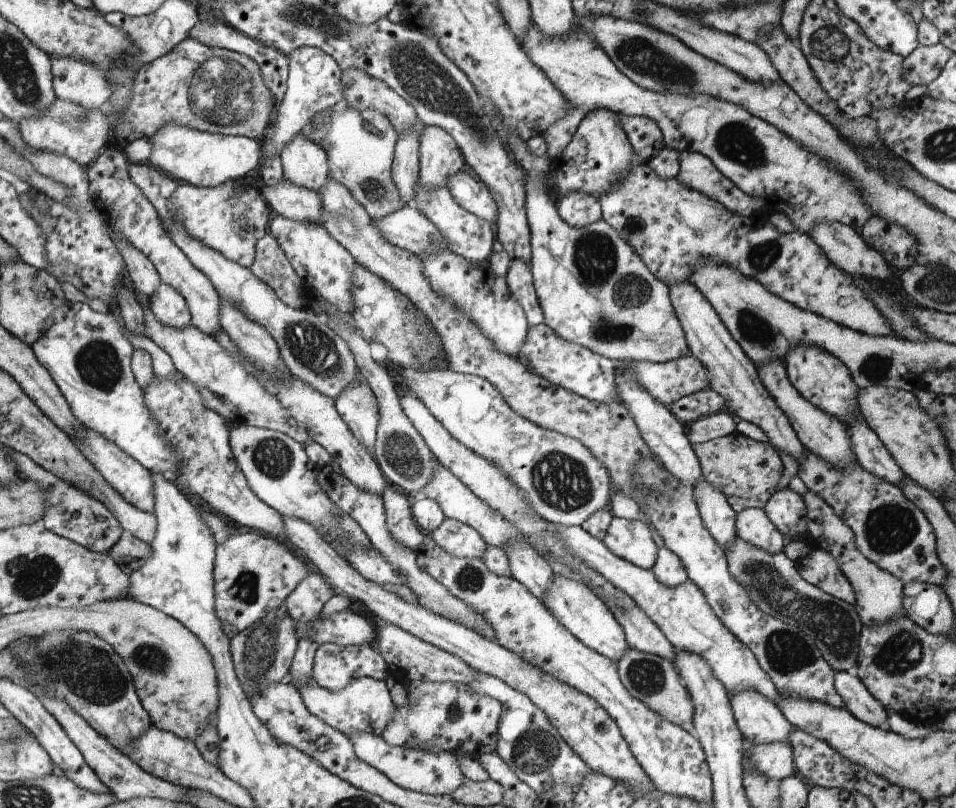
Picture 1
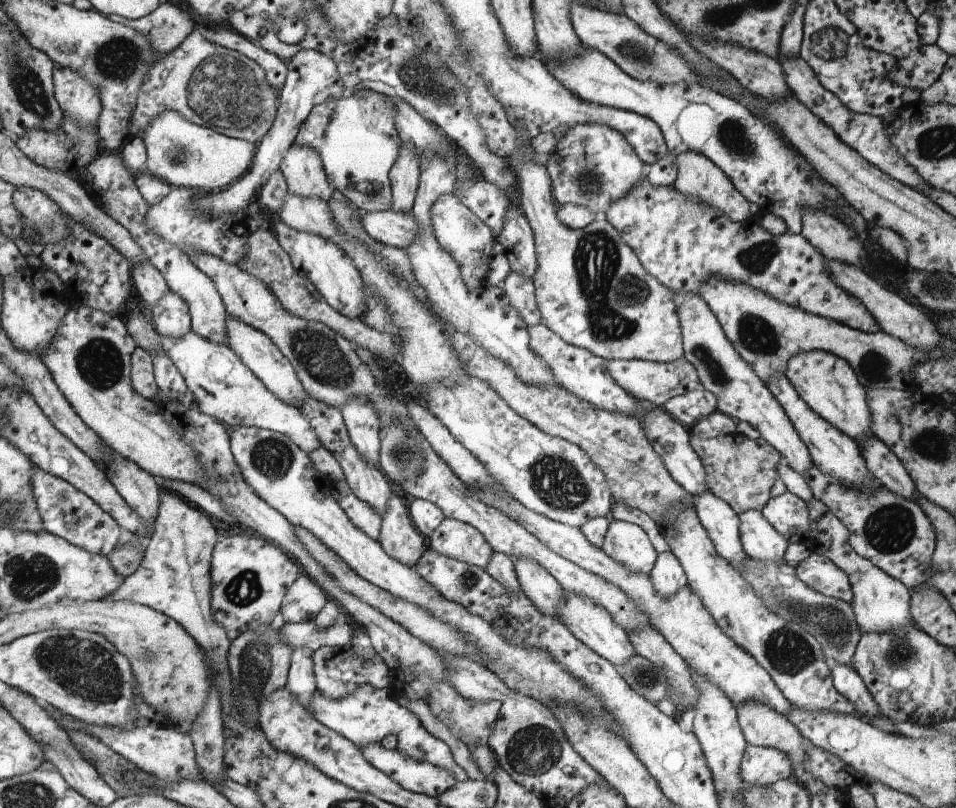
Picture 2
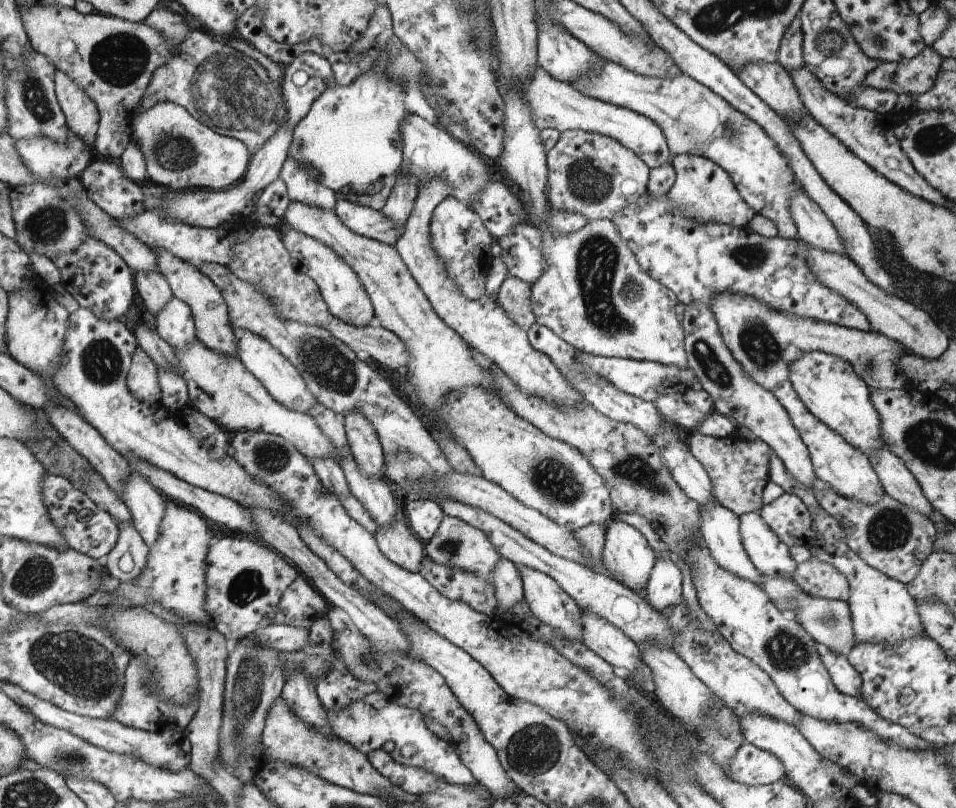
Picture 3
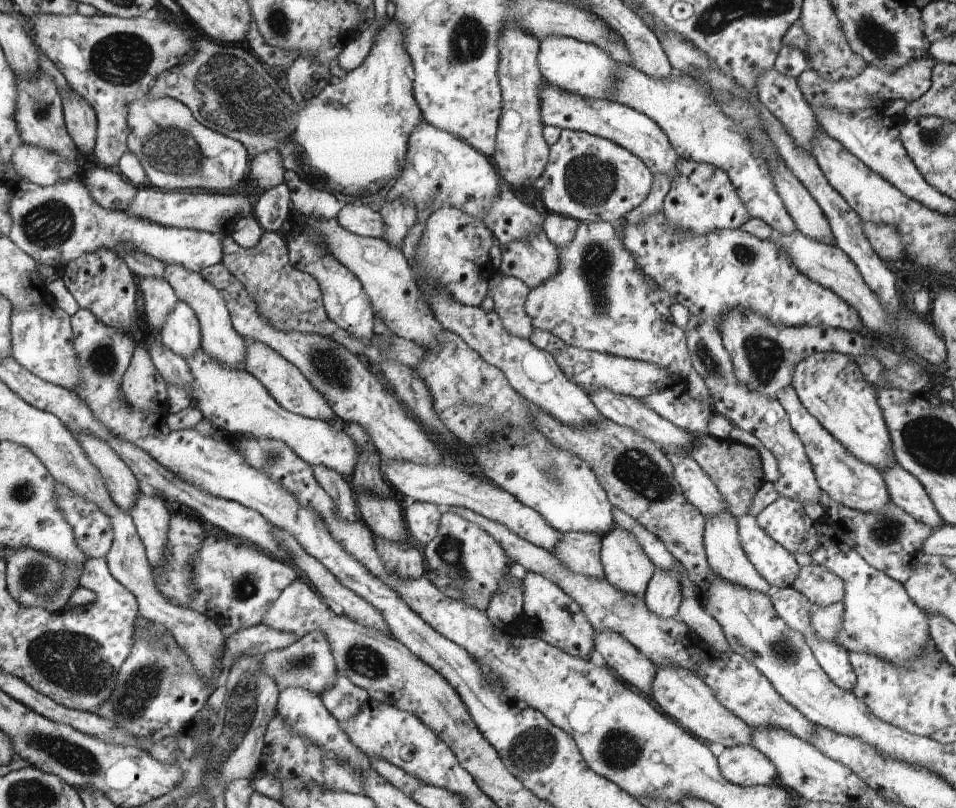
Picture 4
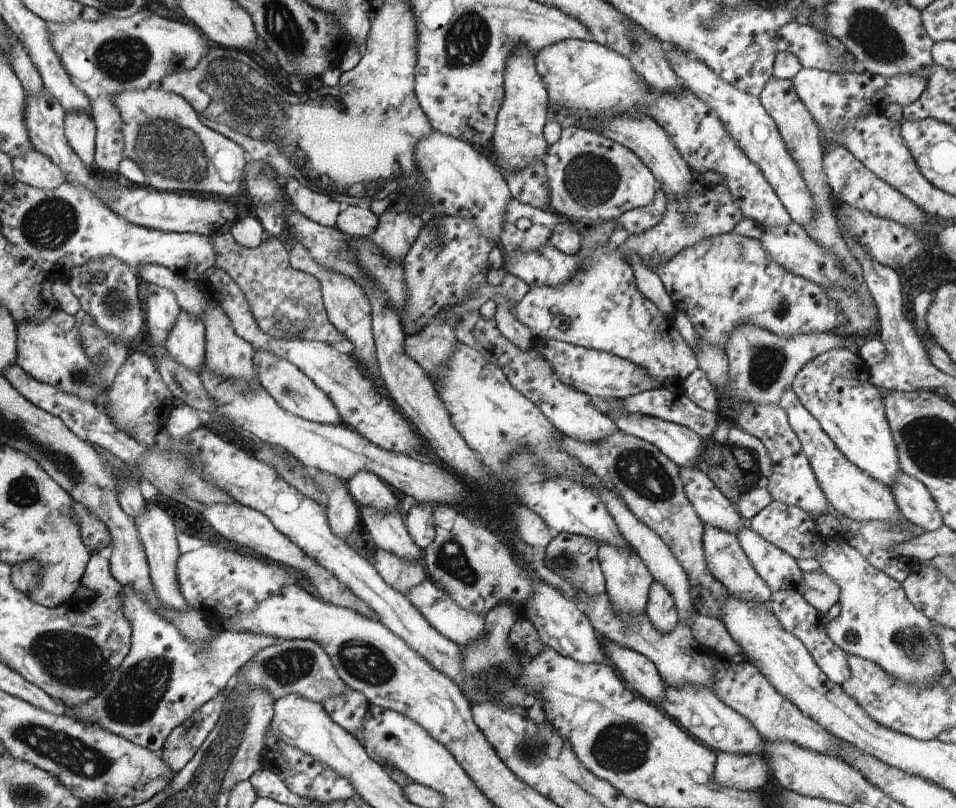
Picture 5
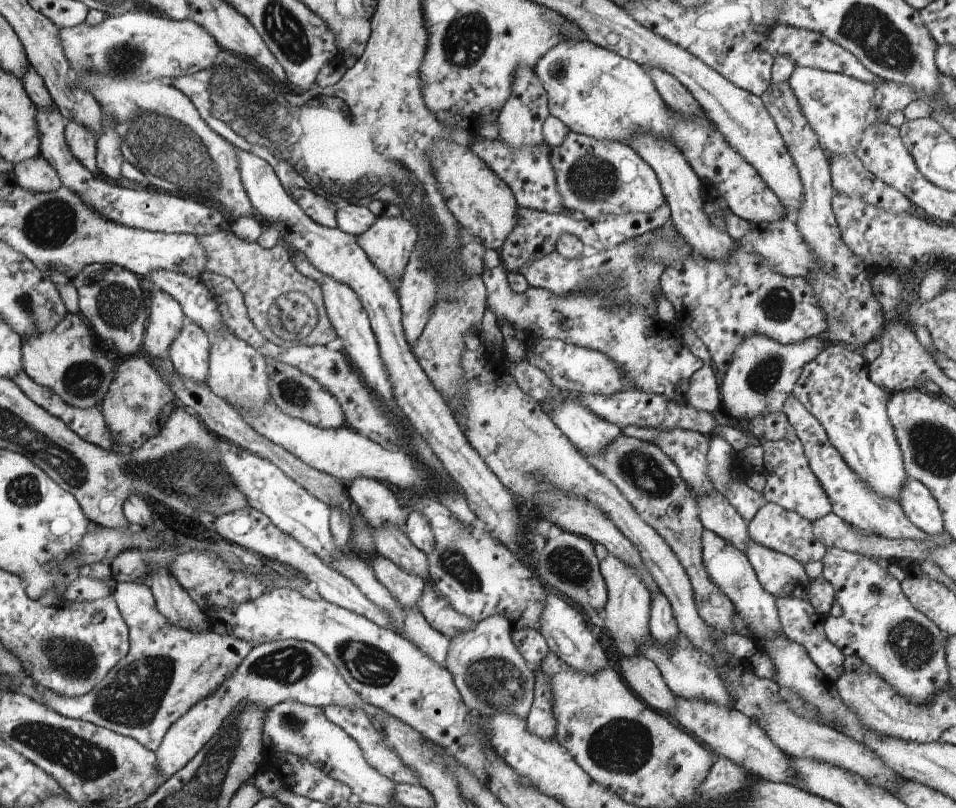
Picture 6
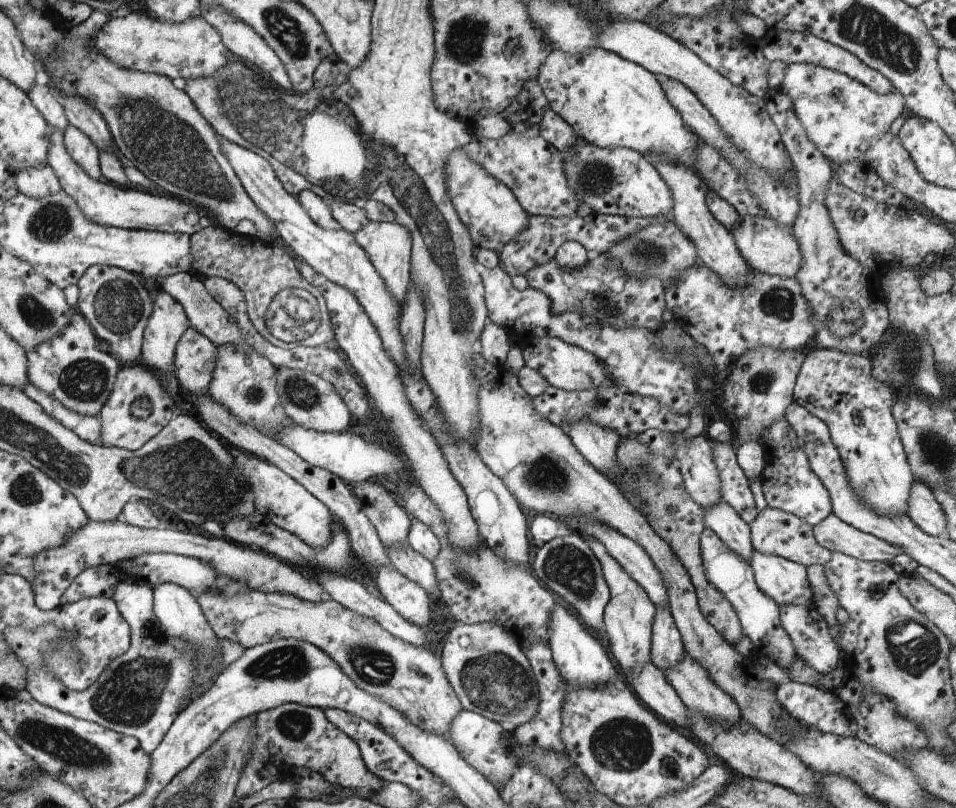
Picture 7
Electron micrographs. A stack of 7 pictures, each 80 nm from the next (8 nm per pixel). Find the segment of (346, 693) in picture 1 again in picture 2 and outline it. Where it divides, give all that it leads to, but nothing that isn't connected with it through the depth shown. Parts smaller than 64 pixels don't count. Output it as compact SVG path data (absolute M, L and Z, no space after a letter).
M368 683L356 688L356 692L352 692L350 696L346 696L342 700L324 698L318 691L314 692L312 698L314 700L310 702L312 704L310 712L313 713L315 719L340 736L353 741L359 749L366 748L374 742L381 743L385 736L394 734L397 749L406 758L414 758L418 762L430 762L432 766L440 766L440 768L446 767L453 772L458 781L468 779L465 770L454 761L448 745L426 731L416 714L400 706L393 697L391 688L378 689Z

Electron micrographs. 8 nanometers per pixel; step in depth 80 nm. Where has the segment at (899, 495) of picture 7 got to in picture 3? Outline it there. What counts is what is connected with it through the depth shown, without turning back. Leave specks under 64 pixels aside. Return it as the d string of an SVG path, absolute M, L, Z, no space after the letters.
M825 351L810 352L790 364L789 382L806 409L858 452L870 458L885 445L871 389L846 360Z

